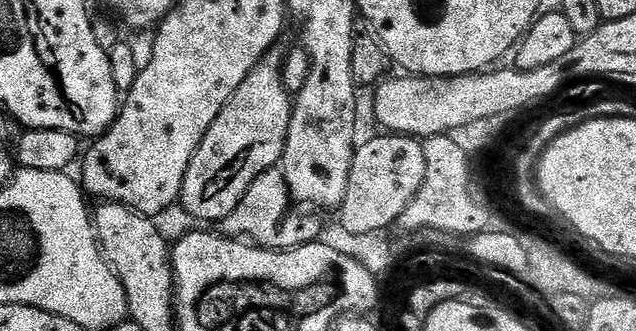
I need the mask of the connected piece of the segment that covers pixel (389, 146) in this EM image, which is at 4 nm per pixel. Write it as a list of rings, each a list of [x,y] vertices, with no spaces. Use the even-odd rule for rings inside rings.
[[[383,136],[356,145],[353,164],[349,168],[349,188],[337,211],[337,222],[346,231],[376,234],[386,226],[394,227],[425,182],[426,160],[423,142],[406,136]]]

